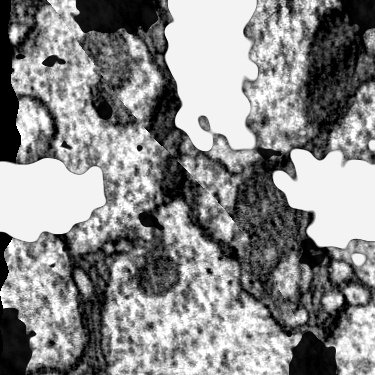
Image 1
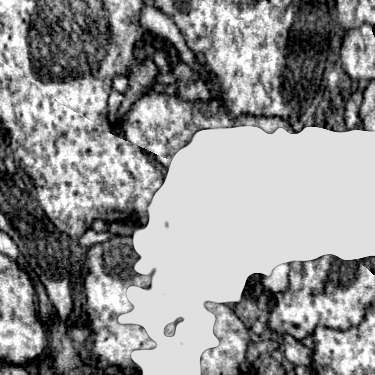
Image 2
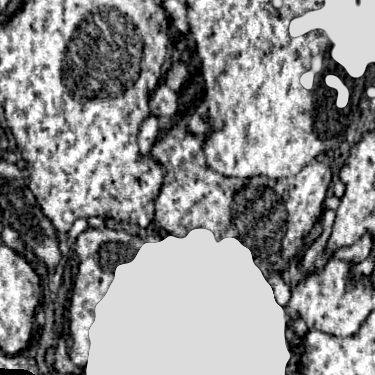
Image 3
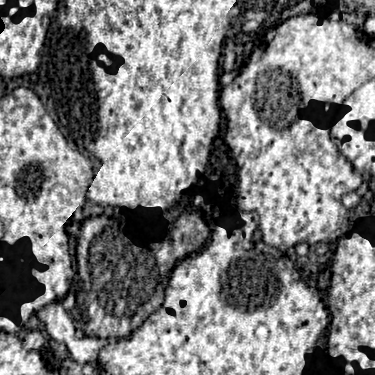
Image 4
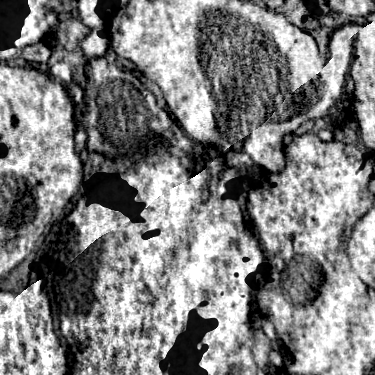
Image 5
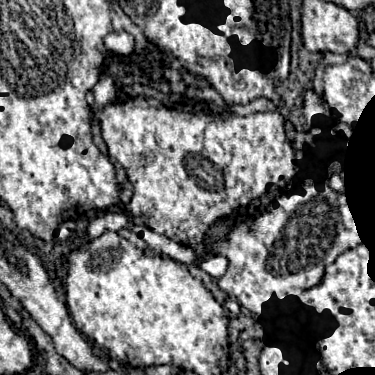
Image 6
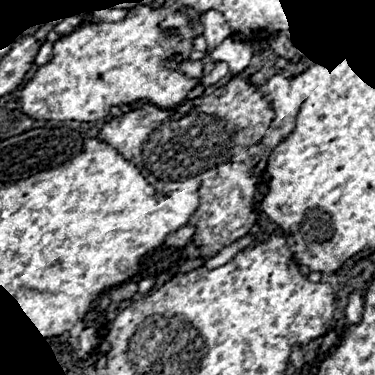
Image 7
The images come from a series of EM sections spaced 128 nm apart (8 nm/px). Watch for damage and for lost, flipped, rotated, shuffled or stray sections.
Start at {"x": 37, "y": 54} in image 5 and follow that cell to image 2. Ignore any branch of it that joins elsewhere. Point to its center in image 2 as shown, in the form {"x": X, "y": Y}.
{"x": 331, "y": 290}

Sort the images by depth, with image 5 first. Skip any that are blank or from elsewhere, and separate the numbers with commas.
5, 4, 1, 7, 3, 2, 6

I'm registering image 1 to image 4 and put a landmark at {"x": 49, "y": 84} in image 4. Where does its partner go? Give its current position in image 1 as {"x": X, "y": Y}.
{"x": 352, "y": 73}

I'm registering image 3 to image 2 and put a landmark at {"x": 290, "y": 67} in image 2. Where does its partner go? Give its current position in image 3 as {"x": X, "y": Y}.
{"x": 324, "y": 93}

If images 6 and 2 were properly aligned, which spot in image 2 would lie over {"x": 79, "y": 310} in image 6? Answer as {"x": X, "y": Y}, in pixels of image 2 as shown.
{"x": 100, "y": 310}

